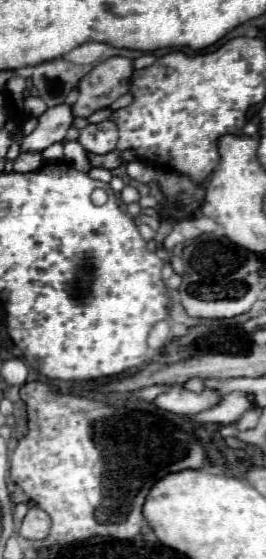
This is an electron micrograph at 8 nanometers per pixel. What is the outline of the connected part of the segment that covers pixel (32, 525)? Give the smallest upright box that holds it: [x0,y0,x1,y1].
[21,507,51,539]

